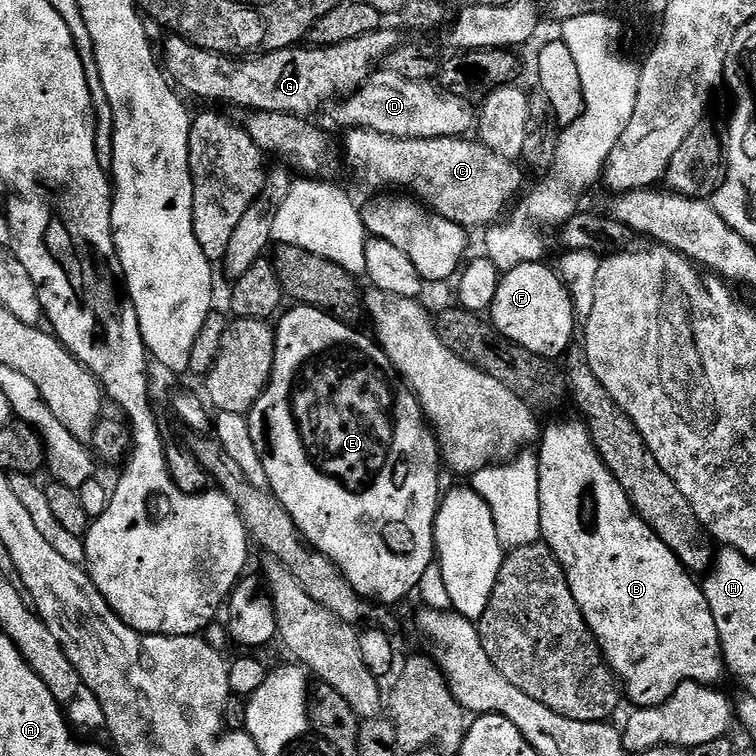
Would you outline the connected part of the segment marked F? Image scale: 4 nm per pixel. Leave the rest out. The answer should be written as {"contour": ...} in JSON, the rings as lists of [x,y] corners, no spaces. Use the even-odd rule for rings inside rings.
{"contour":[[[526,262],[501,275],[490,309],[490,323],[510,342],[556,362],[573,347],[572,339],[575,336],[577,339],[578,317],[572,295],[557,269],[546,265],[544,262]]]}

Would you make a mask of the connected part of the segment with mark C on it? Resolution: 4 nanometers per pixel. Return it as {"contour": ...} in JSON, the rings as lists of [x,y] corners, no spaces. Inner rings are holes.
{"contour":[[[353,128],[346,136],[344,156],[348,159],[349,166],[370,187],[376,188],[372,190],[403,190],[442,218],[469,230],[480,227],[483,229],[497,223],[505,215],[504,207],[508,203],[511,205],[525,191],[525,169],[515,160],[502,158],[502,154],[494,154],[494,150],[490,150],[476,138],[439,136],[429,140],[407,140],[398,136],[387,136],[373,128]]]}

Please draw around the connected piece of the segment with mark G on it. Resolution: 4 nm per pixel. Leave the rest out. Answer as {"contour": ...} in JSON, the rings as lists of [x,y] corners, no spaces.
{"contour":[[[381,28],[362,34],[362,38],[325,48],[293,46],[255,58],[233,58],[202,50],[175,34],[167,38],[164,52],[162,48],[162,64],[167,75],[185,93],[188,91],[190,95],[201,96],[204,100],[237,104],[240,110],[291,112],[293,116],[305,118],[311,117],[311,112],[318,111],[323,104],[331,105],[348,99],[366,83],[386,55],[401,43],[396,31]]]}

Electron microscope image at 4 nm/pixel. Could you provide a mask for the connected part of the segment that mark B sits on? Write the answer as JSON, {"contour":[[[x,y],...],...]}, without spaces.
{"contour":[[[579,419],[576,420],[560,420],[557,424],[550,425],[549,428],[547,425],[538,441],[538,459],[540,461],[538,494],[540,495],[540,534],[543,543],[548,545],[552,555],[564,567],[564,573],[570,582],[570,590],[574,594],[574,602],[578,602],[590,630],[596,635],[597,642],[600,643],[600,649],[604,651],[604,656],[608,659],[608,665],[616,673],[627,699],[629,696],[636,708],[652,708],[656,704],[666,702],[674,694],[674,690],[678,690],[678,686],[682,686],[688,680],[692,680],[696,684],[715,685],[716,679],[722,674],[725,675],[726,665],[718,638],[718,626],[714,622],[714,614],[704,597],[703,587],[698,583],[698,580],[696,584],[695,578],[688,573],[691,571],[685,564],[678,562],[678,558],[670,550],[670,546],[666,546],[666,542],[662,542],[662,538],[658,538],[658,534],[654,534],[651,526],[632,509],[630,498],[622,490],[622,486],[618,486],[614,474],[610,474],[610,470],[596,453],[588,425]]]}

